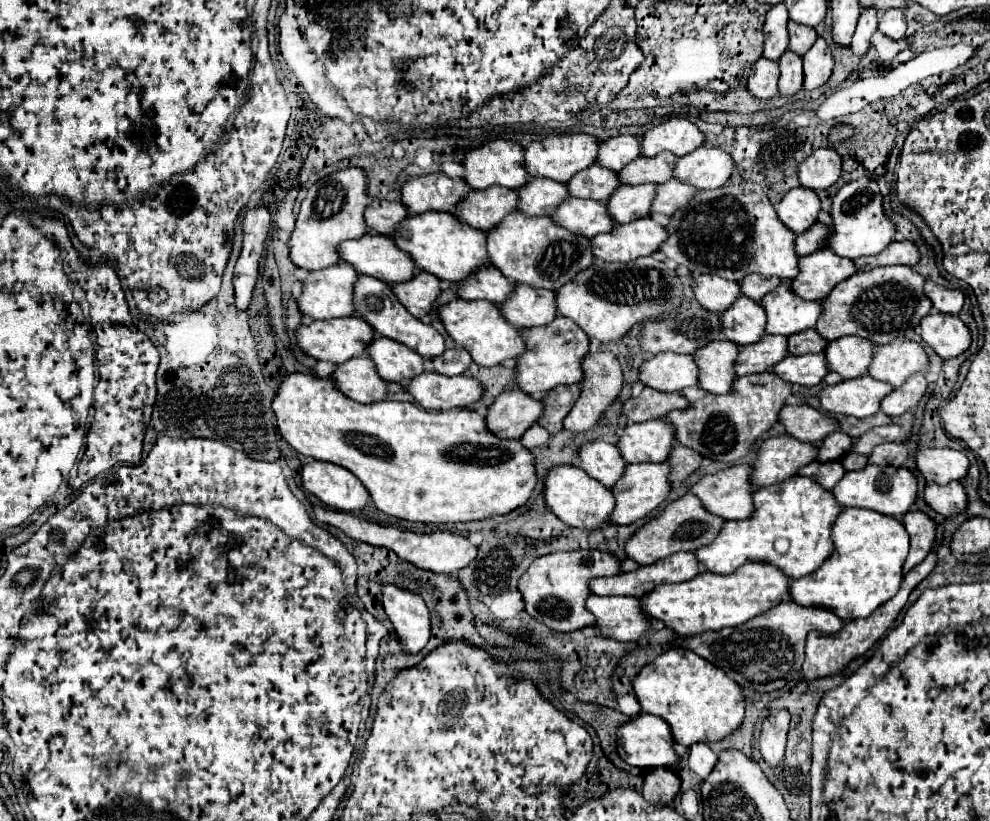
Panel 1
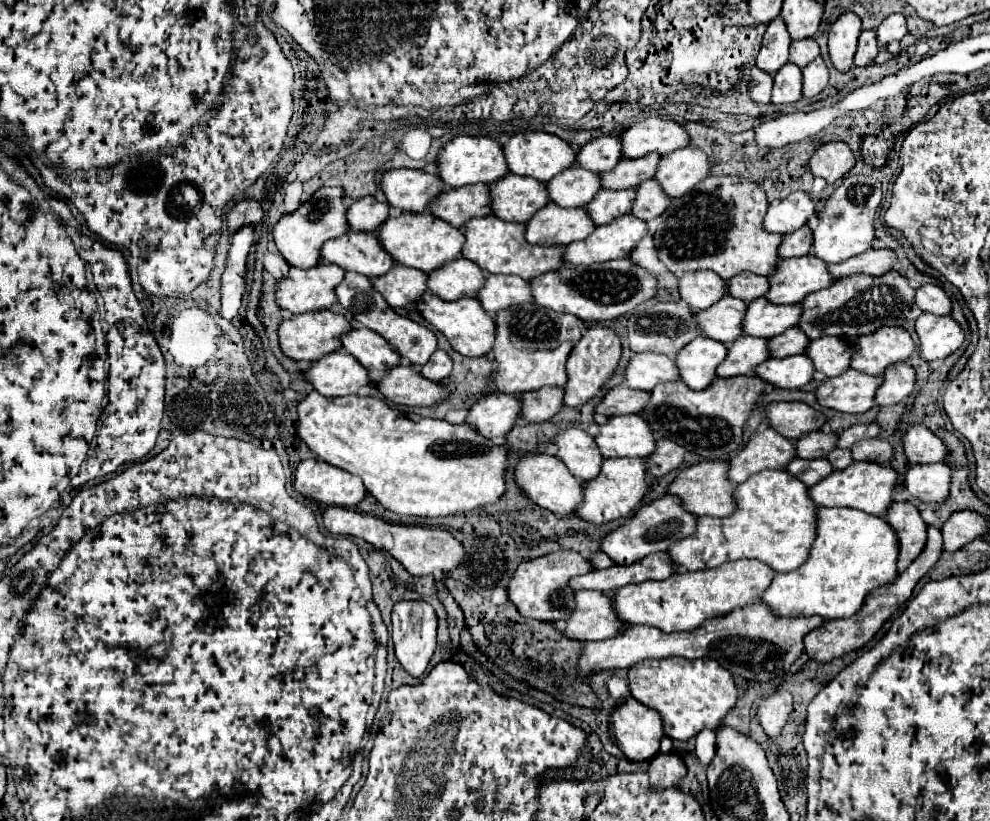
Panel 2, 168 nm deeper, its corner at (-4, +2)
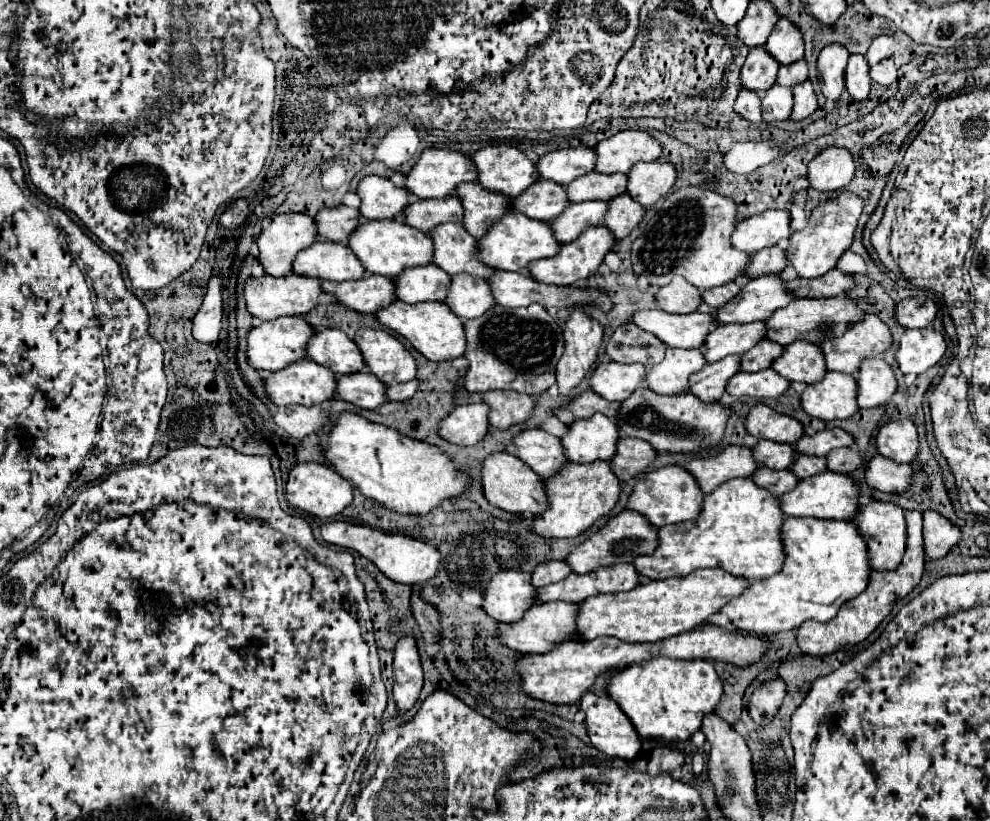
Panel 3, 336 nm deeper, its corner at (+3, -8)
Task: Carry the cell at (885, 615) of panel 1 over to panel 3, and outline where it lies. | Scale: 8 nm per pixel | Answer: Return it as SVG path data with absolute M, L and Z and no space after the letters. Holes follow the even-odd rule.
M909 511L905 513L905 521L907 521L907 551L903 557L901 567L897 567L897 571L873 571L869 577L869 585L867 589L857 595L855 599L851 599L849 603L845 603L845 607L841 607L837 619L831 619L829 623L803 623L797 631L797 643L801 653L811 655L811 657L825 657L825 655L833 655L839 649L847 647L847 645L857 645L861 641L865 641L875 629L877 625L891 613L893 605L897 599L905 597L907 593L911 593L923 575L923 567L925 567L925 547L923 547L923 517L921 513Z

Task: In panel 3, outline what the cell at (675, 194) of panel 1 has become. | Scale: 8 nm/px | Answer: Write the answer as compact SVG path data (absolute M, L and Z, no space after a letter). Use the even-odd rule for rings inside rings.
M629 193L617 195L617 199L609 201L609 215L605 215L605 227L609 227L617 239L627 237L645 217L645 207L641 207Z

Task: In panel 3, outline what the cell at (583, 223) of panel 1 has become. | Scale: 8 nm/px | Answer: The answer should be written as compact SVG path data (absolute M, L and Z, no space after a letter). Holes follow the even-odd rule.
M509 213L509 217L497 219L497 223L489 229L489 233L479 239L479 259L485 261L487 265L495 269L505 269L505 271L519 271L527 267L531 261L543 259L543 257L553 257L561 249L561 243L557 241L551 225L547 221L531 219L523 213Z

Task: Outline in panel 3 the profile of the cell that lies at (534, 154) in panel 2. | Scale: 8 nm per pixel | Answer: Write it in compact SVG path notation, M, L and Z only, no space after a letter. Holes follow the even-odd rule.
M507 143L485 147L471 159L477 163L479 183L489 191L501 191L509 197L519 197L541 179L537 173L537 163Z

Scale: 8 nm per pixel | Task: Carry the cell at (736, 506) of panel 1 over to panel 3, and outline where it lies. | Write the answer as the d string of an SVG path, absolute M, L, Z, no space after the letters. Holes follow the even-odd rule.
M679 465L677 467L661 467L661 469L655 469L655 471L643 475L637 481L635 491L629 497L627 509L639 511L653 525L663 527L663 525L671 525L671 523L695 521L701 515L703 497L705 497L705 493L701 491L695 477L687 469L681 469Z

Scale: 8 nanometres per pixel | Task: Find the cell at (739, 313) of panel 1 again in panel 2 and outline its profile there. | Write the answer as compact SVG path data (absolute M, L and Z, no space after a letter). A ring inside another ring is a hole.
M724 295L716 305L710 305L708 309L696 311L696 325L698 329L724 345L730 345L734 339L742 335L740 323L746 313L746 303L740 299L734 299L732 295Z

